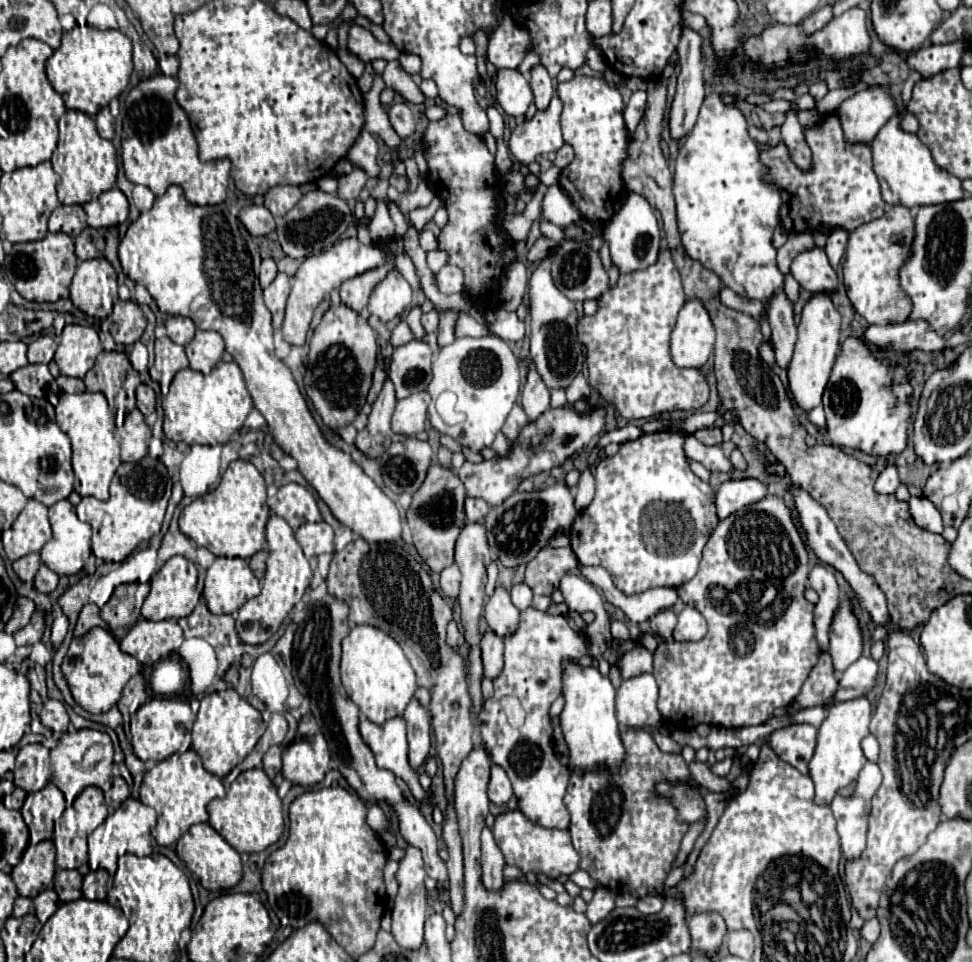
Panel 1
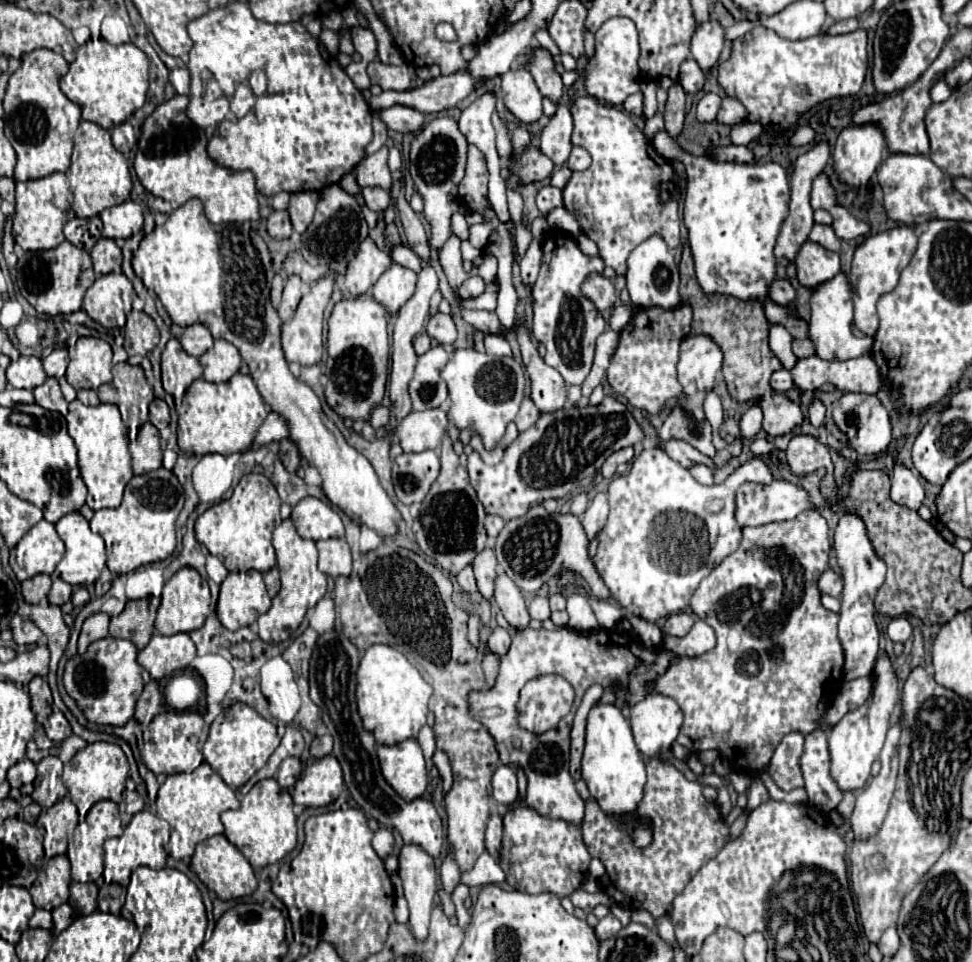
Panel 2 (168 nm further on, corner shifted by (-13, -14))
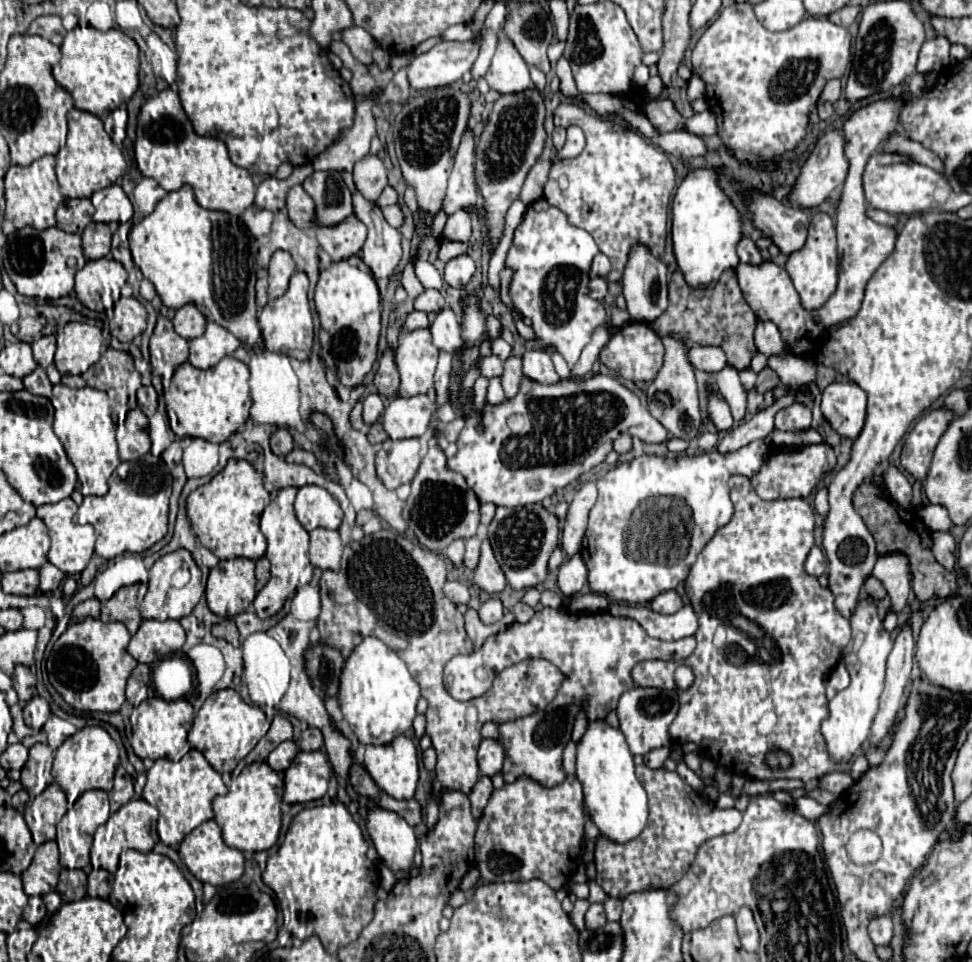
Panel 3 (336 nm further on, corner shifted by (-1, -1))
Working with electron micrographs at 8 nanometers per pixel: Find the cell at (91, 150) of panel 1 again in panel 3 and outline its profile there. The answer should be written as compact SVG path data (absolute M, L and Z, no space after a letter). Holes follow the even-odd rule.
M73 108L67 114L68 134L65 147L56 155L56 176L60 191L67 198L91 198L93 192L107 188L125 174L125 158L103 130L103 122L85 110Z

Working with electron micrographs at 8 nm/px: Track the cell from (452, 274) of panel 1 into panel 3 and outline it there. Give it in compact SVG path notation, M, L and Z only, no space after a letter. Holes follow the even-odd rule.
M461 254L457 258L451 258L447 264L445 264L445 282L453 288L465 288L467 282L471 280L475 272L475 262L467 256L467 254Z

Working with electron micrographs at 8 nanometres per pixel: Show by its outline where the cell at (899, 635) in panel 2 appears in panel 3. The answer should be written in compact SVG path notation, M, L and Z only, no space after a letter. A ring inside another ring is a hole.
M885 554L879 558L873 576L885 586L887 594L891 596L891 610L899 612L909 598L909 562L905 562L905 554Z

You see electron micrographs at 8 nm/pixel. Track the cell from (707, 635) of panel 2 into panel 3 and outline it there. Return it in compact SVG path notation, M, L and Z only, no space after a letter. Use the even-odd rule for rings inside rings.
M613 604L611 614L623 614L623 616L635 618L637 622L641 622L641 626L645 628L645 632L651 638L665 640L665 642L681 640L681 638L693 636L697 632L697 616L695 616L691 604L685 604L675 614L657 614L645 606Z

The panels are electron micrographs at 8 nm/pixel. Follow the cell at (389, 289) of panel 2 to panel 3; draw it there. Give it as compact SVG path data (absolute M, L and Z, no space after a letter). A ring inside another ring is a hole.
M359 192L353 194L357 218L367 226L367 240L361 248L361 258L371 268L373 276L391 278L401 260L401 232L387 224L375 202L365 200Z

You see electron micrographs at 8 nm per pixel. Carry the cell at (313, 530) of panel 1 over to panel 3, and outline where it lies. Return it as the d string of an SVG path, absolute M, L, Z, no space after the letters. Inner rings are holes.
M317 528L311 532L309 558L313 566L321 570L337 570L341 554L343 554L343 544L339 532L327 528Z

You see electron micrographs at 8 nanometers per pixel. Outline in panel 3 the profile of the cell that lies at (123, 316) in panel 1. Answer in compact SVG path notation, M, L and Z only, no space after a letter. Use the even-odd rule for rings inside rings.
M121 298L114 304L111 334L121 342L131 342L145 330L147 312L135 298Z

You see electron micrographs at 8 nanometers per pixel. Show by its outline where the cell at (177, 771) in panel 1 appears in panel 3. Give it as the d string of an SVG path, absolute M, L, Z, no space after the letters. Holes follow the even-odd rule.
M189 750L179 762L155 760L147 770L147 784L143 788L143 798L159 810L157 833L159 840L167 846L179 844L193 828L211 820L211 802L219 794L227 794L227 786L199 750Z

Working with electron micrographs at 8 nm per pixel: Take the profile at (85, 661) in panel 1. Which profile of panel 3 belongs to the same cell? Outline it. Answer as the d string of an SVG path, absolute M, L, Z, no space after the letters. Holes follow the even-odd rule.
M85 618L81 622L69 624L61 638L53 644L53 652L47 658L47 674L53 688L63 696L63 700L83 712L117 712L125 702L125 684L131 676L137 660L127 652L131 640L129 630L121 622L101 622L99 618Z

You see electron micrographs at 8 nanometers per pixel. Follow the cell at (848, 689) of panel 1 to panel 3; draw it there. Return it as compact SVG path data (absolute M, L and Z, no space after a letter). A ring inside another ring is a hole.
M837 664L833 670L831 670L831 674L829 674L829 678L827 678L827 698L831 700L839 690L843 690L843 688L847 688L849 686L849 674L847 674L847 668L845 668L845 664Z

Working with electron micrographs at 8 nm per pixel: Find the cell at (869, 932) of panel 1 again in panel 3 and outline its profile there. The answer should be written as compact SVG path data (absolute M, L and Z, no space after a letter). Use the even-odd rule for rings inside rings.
M881 916L881 918L875 918L873 922L869 922L869 936L877 946L887 946L891 942L891 936L893 936L891 918Z

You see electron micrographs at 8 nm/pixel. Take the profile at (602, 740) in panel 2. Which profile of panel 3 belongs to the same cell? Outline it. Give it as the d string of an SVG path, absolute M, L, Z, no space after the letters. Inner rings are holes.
M605 720L589 724L585 736L577 744L577 778L583 786L589 816L605 838L625 844L641 834L647 826L647 794L635 776L633 754L619 728L611 728Z

